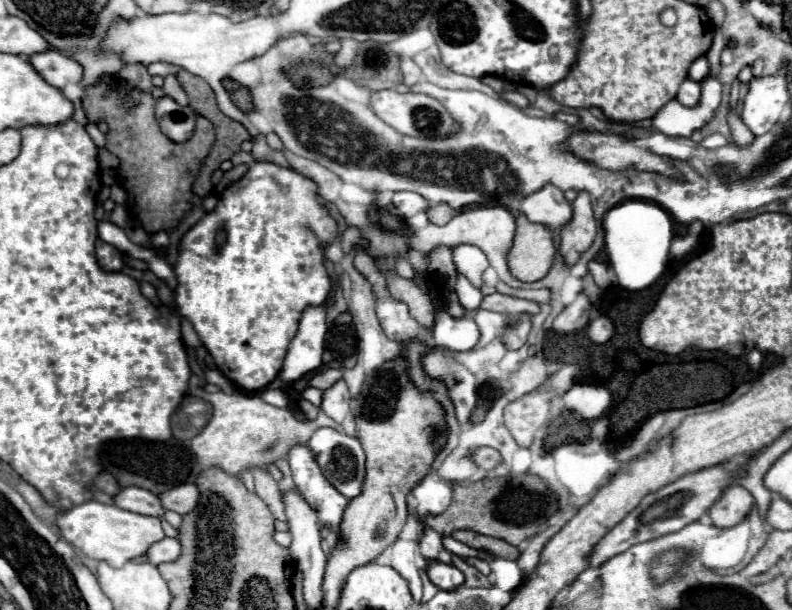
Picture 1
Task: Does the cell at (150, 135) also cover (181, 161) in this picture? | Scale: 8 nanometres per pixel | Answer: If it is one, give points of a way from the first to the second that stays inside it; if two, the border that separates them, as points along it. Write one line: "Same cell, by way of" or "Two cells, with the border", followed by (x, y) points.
Same cell, by way of (162, 164)

